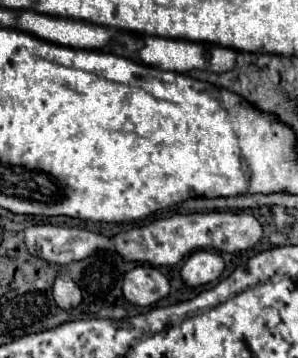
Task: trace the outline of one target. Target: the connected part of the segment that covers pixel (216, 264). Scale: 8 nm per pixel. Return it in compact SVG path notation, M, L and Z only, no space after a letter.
M201 249L187 257L187 261L181 267L181 279L189 287L199 287L219 279L221 271L223 271L221 255L211 249Z

